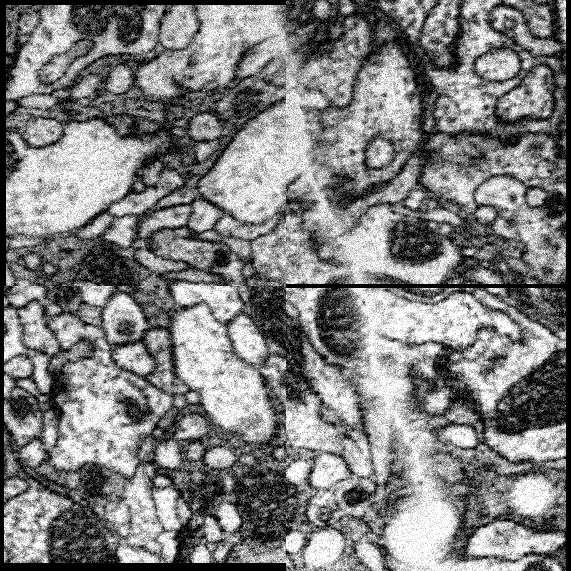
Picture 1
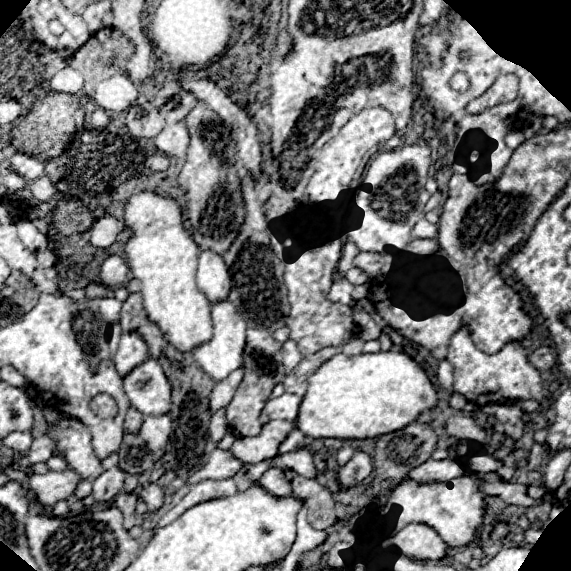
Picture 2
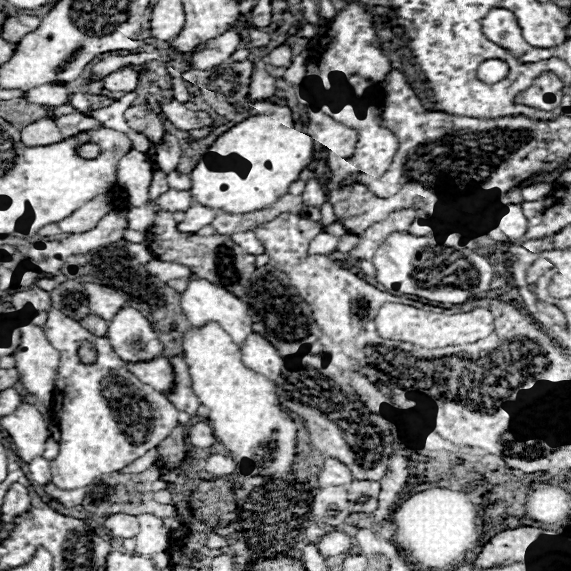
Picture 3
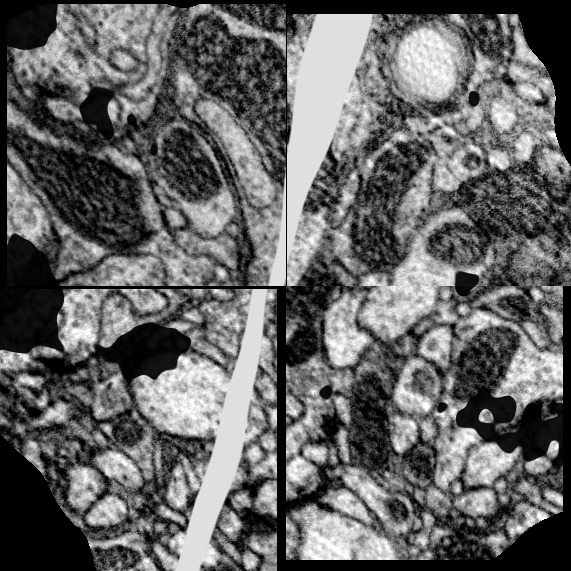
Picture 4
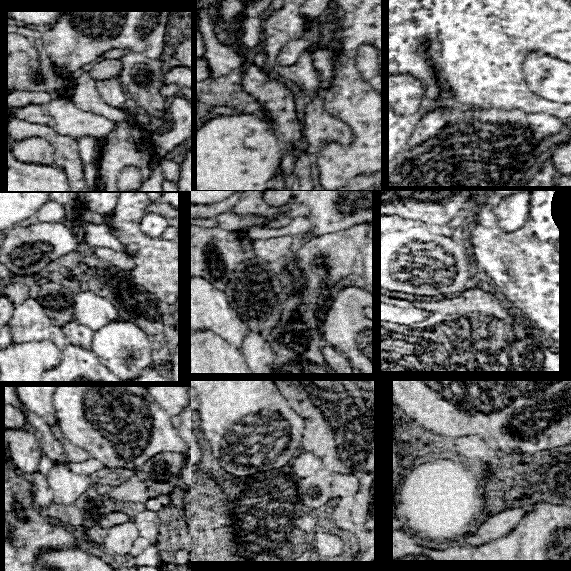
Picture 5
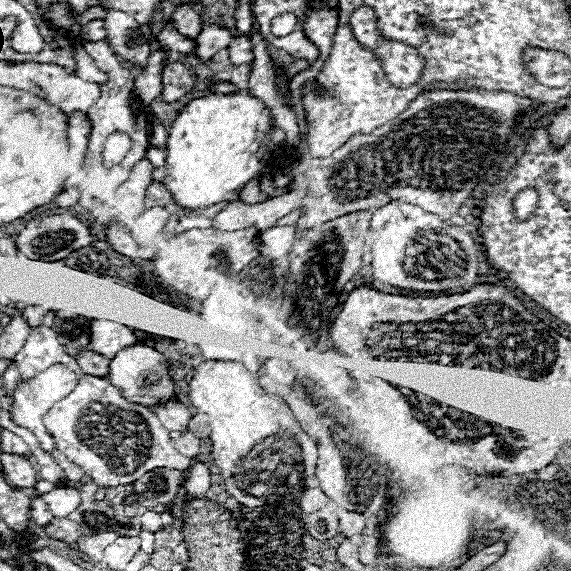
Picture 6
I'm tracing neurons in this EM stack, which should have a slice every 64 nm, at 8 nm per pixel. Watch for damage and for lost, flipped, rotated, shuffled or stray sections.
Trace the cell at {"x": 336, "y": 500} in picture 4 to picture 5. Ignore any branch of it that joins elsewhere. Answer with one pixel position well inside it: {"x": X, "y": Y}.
{"x": 53, "y": 212}

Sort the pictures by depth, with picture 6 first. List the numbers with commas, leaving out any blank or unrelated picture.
6, 5, 4, 3, 2, 1

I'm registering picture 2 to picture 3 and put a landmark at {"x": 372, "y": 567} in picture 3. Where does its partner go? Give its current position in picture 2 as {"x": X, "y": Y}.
{"x": 121, "y": 51}

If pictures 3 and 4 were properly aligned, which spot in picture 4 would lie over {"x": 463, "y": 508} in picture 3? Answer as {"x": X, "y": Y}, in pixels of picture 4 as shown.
{"x": 404, "y": 50}

